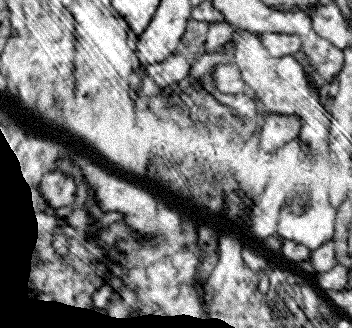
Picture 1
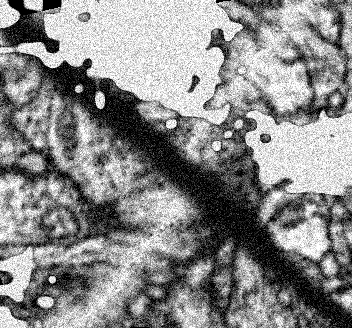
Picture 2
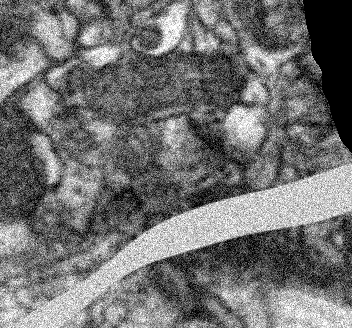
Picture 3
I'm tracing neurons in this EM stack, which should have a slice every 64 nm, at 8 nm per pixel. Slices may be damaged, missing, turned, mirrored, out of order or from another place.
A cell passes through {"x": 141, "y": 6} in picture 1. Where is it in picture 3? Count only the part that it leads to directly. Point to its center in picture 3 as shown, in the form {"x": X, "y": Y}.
{"x": 17, "y": 240}

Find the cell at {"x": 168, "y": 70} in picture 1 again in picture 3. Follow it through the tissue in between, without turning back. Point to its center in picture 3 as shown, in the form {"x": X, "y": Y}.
{"x": 44, "y": 152}

